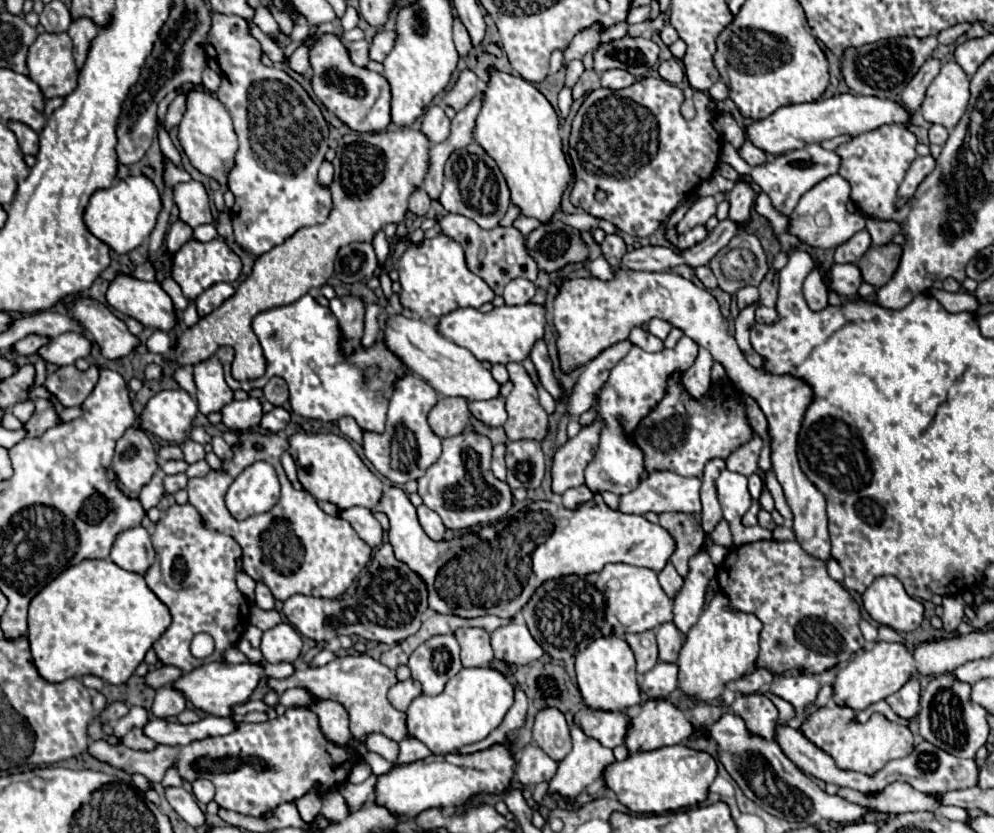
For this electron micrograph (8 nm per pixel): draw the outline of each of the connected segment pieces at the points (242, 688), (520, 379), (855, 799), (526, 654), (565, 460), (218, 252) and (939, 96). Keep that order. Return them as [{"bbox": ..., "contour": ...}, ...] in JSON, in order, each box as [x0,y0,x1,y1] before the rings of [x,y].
[{"bbox":[173,662,263,714],"contour":[[[211,662],[203,664],[189,674],[183,674],[173,686],[179,688],[185,698],[189,698],[195,708],[209,712],[209,714],[231,714],[233,704],[247,702],[253,690],[257,688],[259,680],[263,678],[263,664],[243,662],[243,664],[227,664],[227,662]]]},{"bbox":[503,362,547,440],"contour":[[[517,362],[507,364],[507,370],[513,382],[513,390],[505,400],[509,418],[503,428],[507,436],[511,440],[523,440],[523,438],[543,440],[547,434],[547,412],[539,404],[531,376]]]},{"bbox":[839,782,937,814],"contour":[[[891,782],[883,790],[875,794],[865,794],[851,788],[839,788],[839,796],[847,802],[869,808],[871,812],[885,814],[903,814],[903,812],[919,812],[919,810],[937,810],[937,802],[927,794],[913,790],[913,786],[905,782]]]},{"bbox":[491,622,545,666],"contour":[[[511,622],[491,632],[491,646],[495,658],[517,666],[539,660],[545,654],[545,650],[535,642],[535,638],[523,622]]]},{"bbox":[551,420,601,496],"contour":[[[597,420],[581,428],[581,432],[575,438],[569,438],[563,448],[559,448],[553,456],[553,468],[551,468],[551,492],[561,496],[569,488],[577,488],[585,482],[583,472],[585,466],[591,462],[593,452],[597,450],[597,438],[599,438],[601,426],[597,426]]]},{"bbox":[171,238,241,300],"contour":[[[195,238],[185,242],[177,254],[173,254],[173,266],[171,266],[171,278],[181,286],[185,298],[195,300],[203,290],[217,282],[235,282],[241,274],[241,260],[239,256],[225,244],[223,238],[211,240],[211,242],[197,242]]]},{"bbox":[921,62,969,130],"contour":[[[947,62],[927,88],[921,114],[931,124],[953,130],[969,102],[969,78],[957,62]]]}]

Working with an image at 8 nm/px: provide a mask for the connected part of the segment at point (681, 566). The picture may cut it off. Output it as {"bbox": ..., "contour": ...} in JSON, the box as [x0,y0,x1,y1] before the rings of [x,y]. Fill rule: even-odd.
{"bbox":[659,512,705,578],"contour":[[[665,512],[659,514],[659,524],[669,530],[677,542],[677,550],[671,564],[681,578],[689,574],[689,558],[699,554],[705,546],[705,532],[701,530],[701,514],[687,512]]]}

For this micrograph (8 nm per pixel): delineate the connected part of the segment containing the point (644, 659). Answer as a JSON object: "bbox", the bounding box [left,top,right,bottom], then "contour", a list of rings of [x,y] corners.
{"bbox":[625,630,659,674],"contour":[[[647,630],[647,632],[641,632],[641,634],[625,634],[625,640],[635,654],[637,672],[645,674],[647,670],[651,670],[659,662],[657,642],[655,642],[653,630]]]}

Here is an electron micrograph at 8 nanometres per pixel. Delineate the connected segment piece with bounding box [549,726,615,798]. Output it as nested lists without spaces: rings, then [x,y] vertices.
[[[571,726],[571,738],[573,748],[559,762],[559,770],[549,782],[549,792],[555,790],[565,798],[575,798],[583,792],[615,760],[611,748],[601,746],[599,740],[587,736],[579,726]]]

